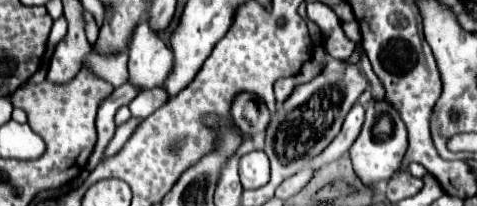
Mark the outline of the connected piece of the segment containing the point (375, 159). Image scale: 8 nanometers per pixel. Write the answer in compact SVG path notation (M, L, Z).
M371 99L367 105L363 129L361 129L359 137L355 139L353 147L349 149L351 159L353 159L353 167L355 167L357 175L361 177L361 181L365 185L389 181L395 175L407 147L409 147L409 139L407 139L405 123L403 123L399 111L395 107L391 107L391 103L387 99L381 99L381 101Z

